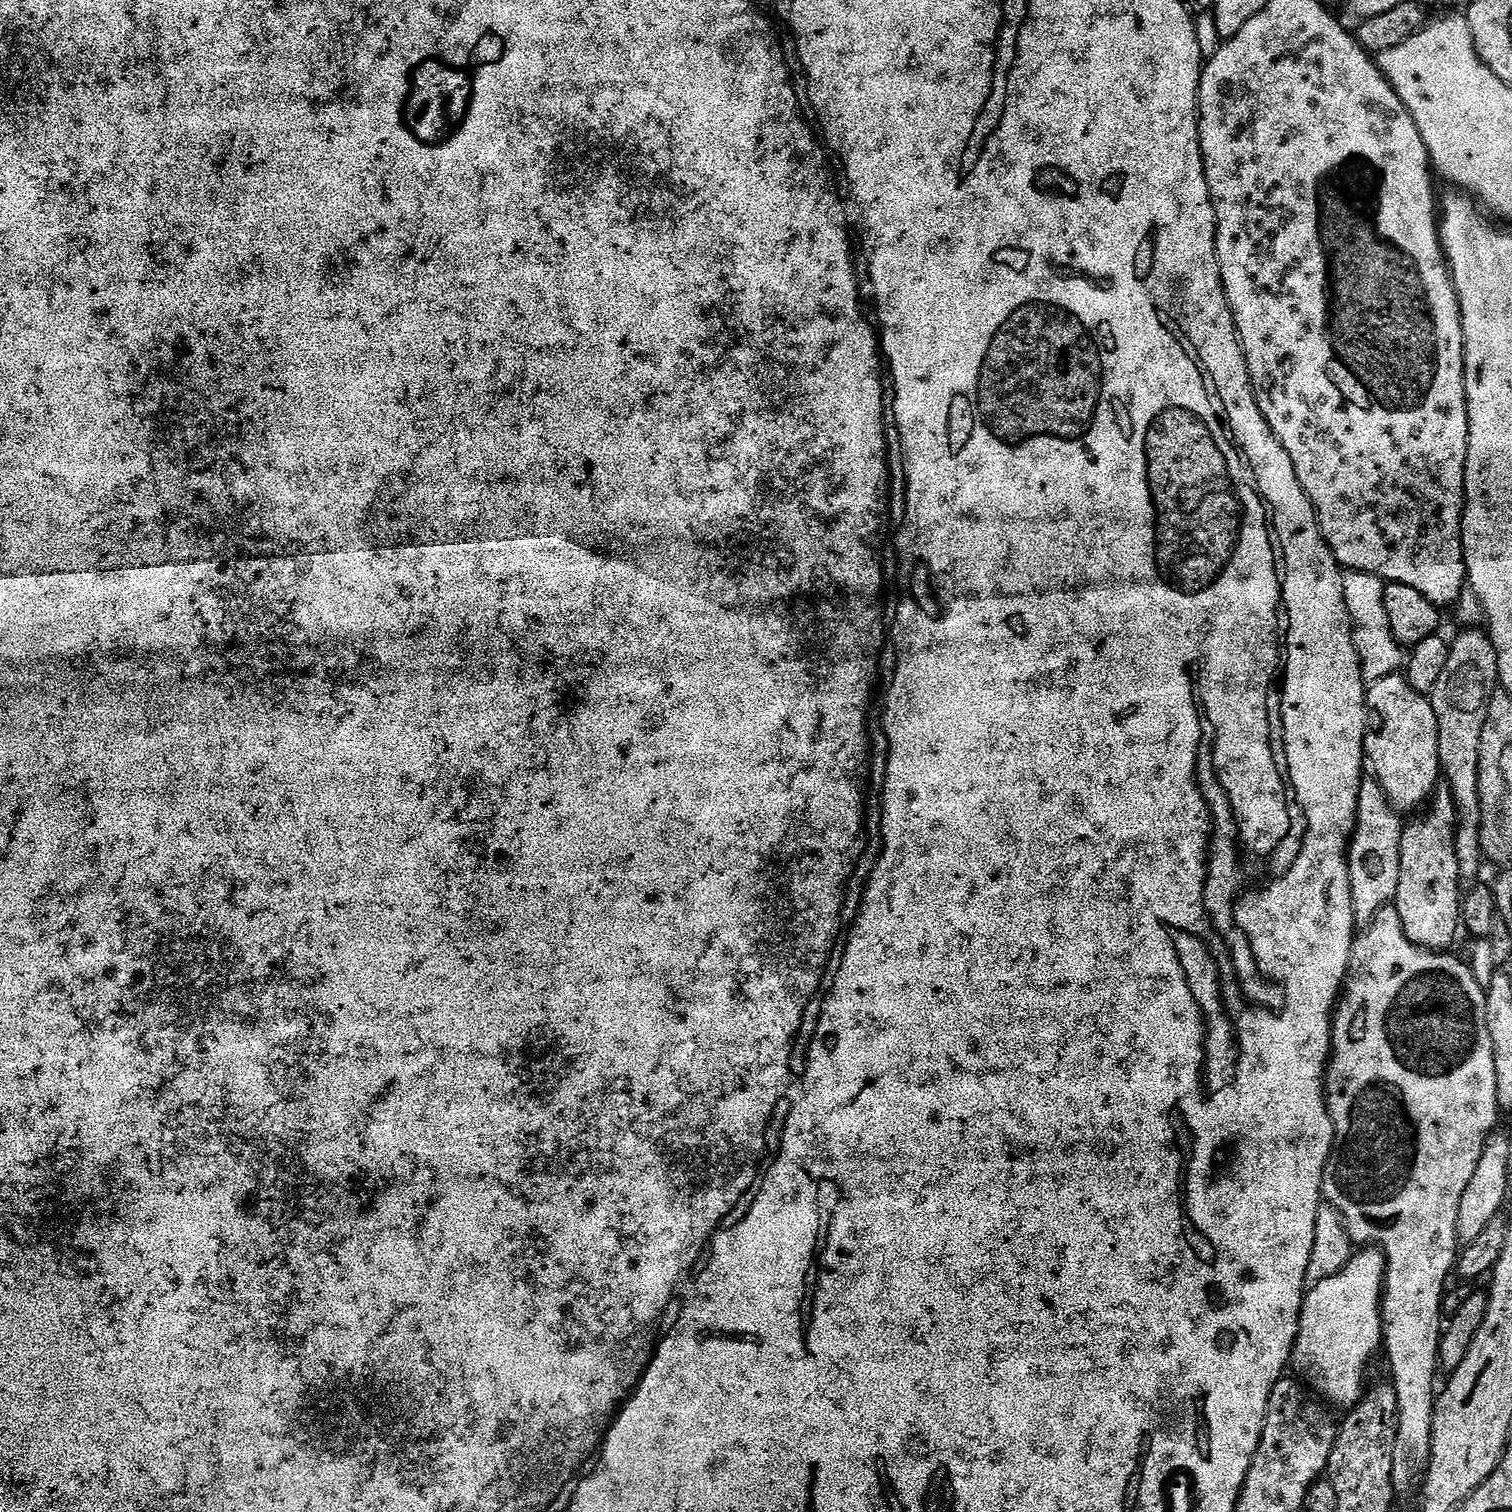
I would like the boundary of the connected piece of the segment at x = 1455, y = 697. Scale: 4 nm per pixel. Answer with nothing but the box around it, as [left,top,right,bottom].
[1430,626,1500,882]

